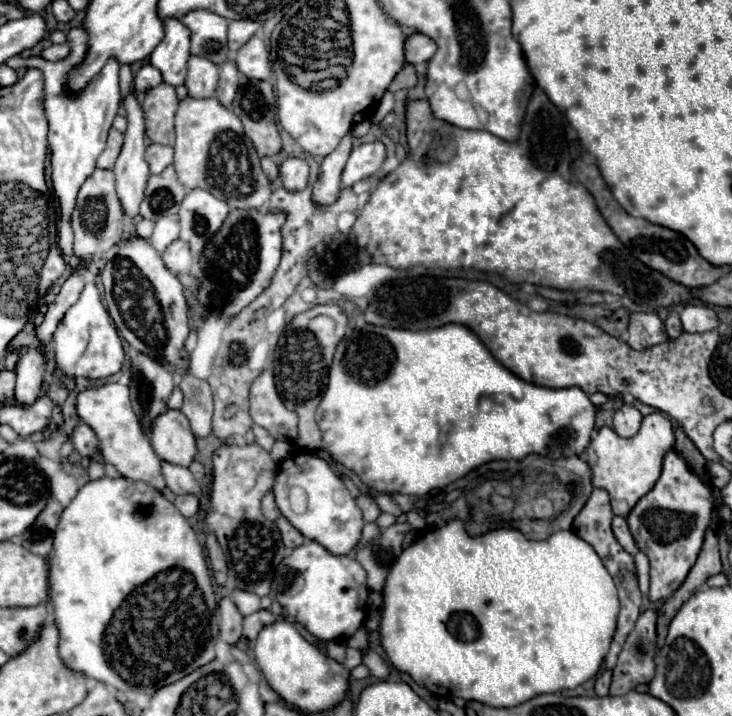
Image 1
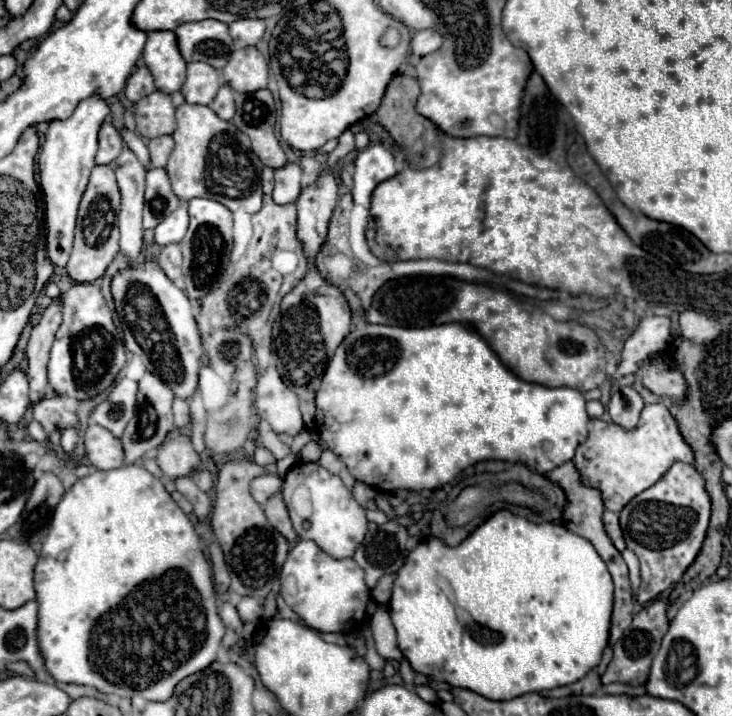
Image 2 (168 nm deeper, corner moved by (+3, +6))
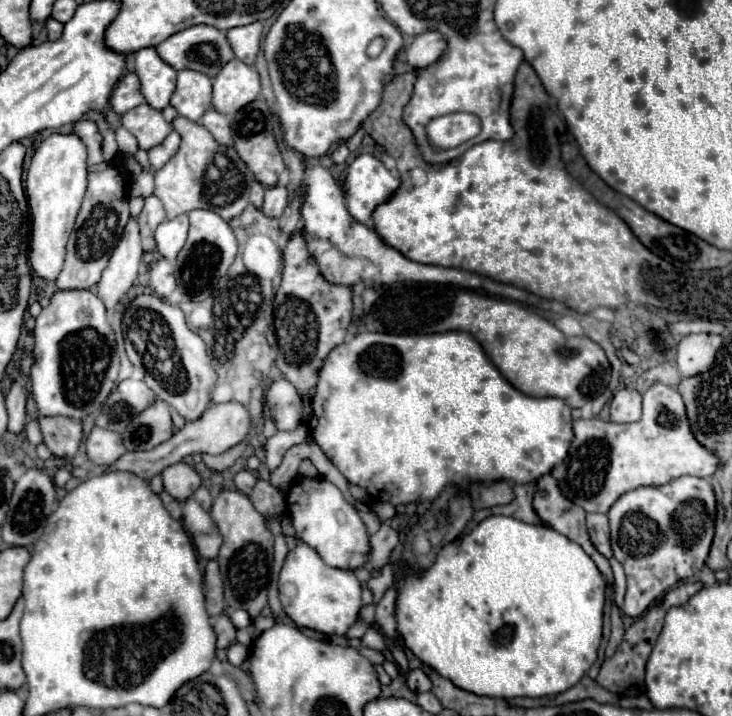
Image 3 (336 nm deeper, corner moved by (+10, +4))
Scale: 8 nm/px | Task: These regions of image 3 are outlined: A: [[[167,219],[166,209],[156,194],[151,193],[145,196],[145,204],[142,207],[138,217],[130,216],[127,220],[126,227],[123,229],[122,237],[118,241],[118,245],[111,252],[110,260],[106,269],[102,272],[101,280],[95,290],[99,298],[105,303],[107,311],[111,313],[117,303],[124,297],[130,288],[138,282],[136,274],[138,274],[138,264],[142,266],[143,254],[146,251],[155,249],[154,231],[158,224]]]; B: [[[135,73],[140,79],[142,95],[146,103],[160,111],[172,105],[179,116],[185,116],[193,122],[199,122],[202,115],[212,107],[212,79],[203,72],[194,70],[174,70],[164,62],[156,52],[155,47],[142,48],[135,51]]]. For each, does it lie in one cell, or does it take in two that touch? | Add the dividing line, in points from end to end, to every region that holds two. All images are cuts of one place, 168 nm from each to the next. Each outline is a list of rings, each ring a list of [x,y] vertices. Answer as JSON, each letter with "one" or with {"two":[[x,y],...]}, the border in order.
{"A":{"two":[[137,217],[140,245],[145,251]]},"B":{"two":[[177,71],[175,87],[170,96],[169,104]]}}

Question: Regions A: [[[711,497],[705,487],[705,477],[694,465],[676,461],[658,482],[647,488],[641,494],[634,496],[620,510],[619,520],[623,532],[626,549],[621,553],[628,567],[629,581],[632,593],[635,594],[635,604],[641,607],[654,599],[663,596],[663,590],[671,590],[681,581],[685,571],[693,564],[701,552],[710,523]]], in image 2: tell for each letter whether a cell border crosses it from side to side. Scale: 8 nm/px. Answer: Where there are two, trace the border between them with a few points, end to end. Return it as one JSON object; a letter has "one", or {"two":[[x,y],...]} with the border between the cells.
{"A":{"two":[[626,549],[630,549],[636,555],[639,563],[640,581],[636,593]]}}

